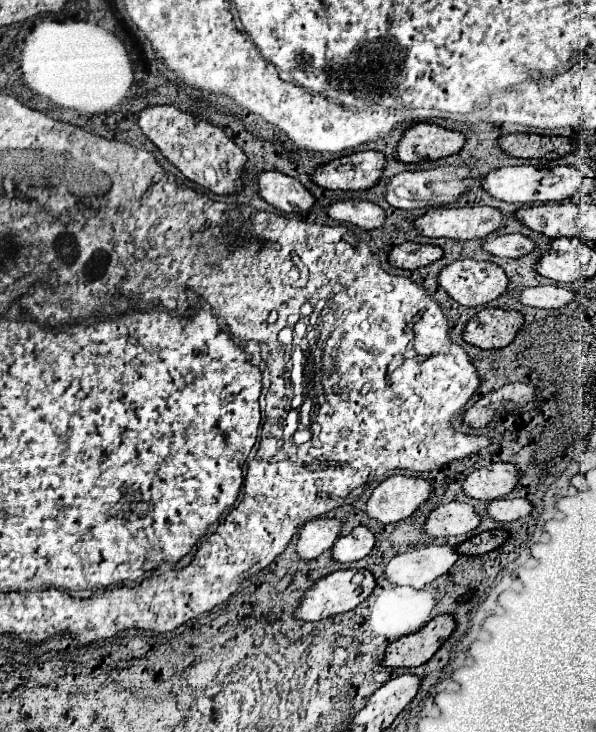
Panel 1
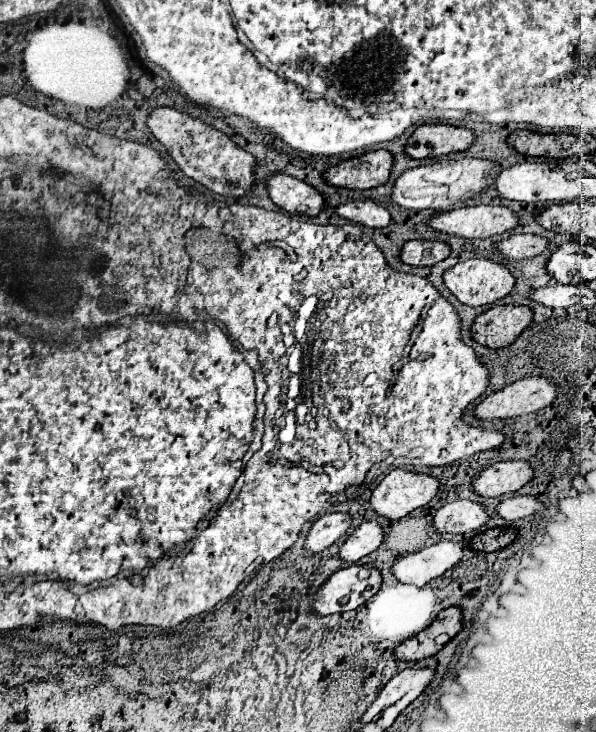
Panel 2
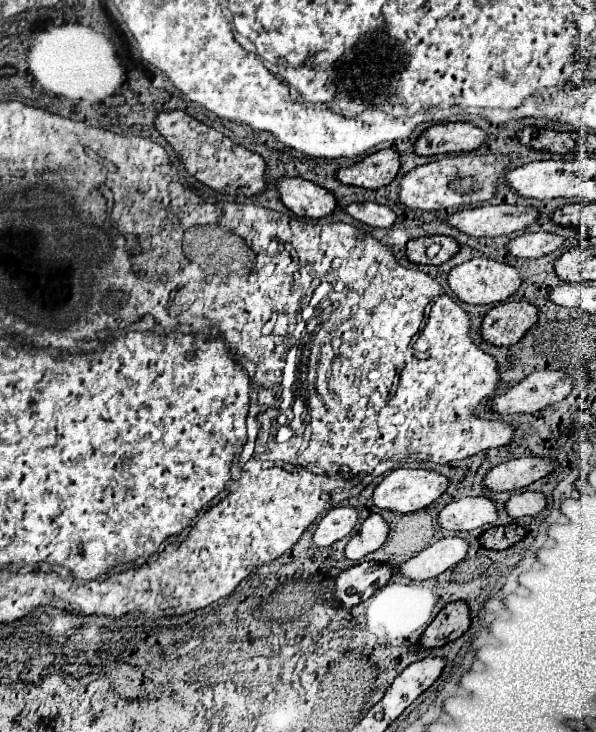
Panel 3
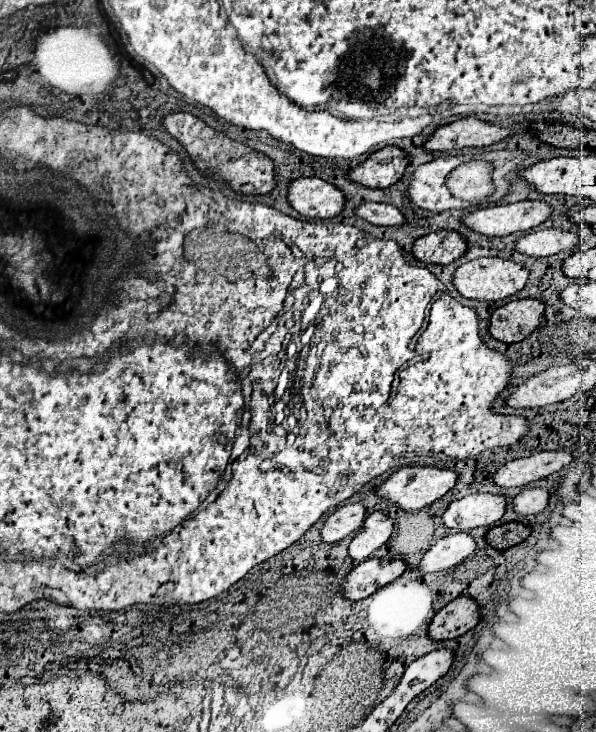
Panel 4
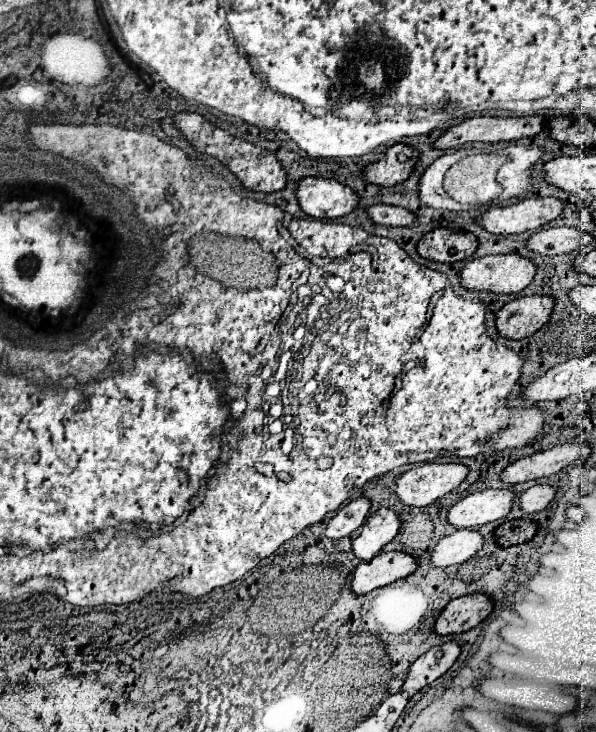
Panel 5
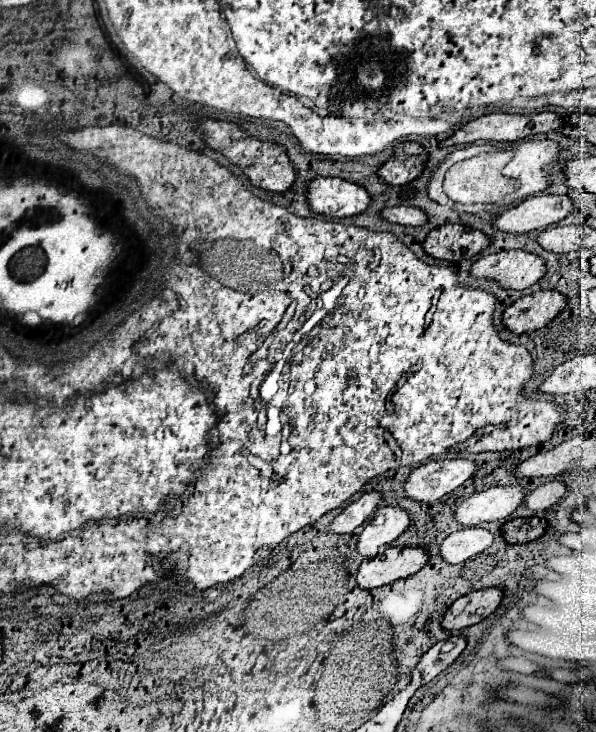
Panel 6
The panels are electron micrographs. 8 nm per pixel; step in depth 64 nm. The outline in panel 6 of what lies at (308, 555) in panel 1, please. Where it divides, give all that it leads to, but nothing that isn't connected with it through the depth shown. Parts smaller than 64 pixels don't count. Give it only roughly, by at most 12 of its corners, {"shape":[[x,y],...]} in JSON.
{"shape":[[366,492],[332,522],[336,534],[350,534],[380,506],[382,492]]}

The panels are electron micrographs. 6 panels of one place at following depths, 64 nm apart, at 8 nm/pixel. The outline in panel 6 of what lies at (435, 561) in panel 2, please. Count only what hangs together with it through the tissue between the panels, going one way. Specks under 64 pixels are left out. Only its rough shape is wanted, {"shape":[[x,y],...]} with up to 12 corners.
{"shape":[[482,526],[458,530],[444,538],[446,562],[464,562],[494,542]]}

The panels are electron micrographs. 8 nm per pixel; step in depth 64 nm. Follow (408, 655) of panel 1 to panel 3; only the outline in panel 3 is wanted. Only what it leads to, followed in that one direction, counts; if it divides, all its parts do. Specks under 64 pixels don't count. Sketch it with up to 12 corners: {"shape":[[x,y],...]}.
{"shape":[[452,602],[426,628],[424,648],[444,646],[470,628],[468,602]]}

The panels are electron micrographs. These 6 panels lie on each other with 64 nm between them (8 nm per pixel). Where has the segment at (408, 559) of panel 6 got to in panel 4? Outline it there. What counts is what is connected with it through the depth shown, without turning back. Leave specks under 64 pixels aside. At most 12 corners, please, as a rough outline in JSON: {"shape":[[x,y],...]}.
{"shape":[[368,558],[348,574],[344,596],[362,600],[406,572],[400,558]]}

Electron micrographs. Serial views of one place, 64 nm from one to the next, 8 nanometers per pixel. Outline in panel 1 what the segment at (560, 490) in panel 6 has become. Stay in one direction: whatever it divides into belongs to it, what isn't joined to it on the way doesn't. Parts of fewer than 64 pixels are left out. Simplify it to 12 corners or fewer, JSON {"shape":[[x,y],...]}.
{"shape":[[500,498],[488,504],[496,522],[512,522],[534,510],[528,498]]}

